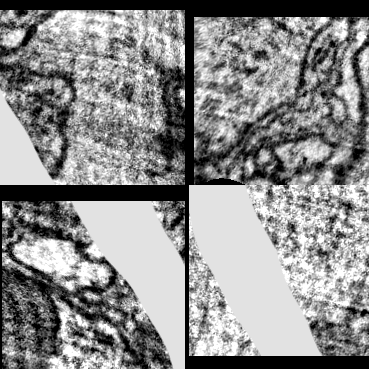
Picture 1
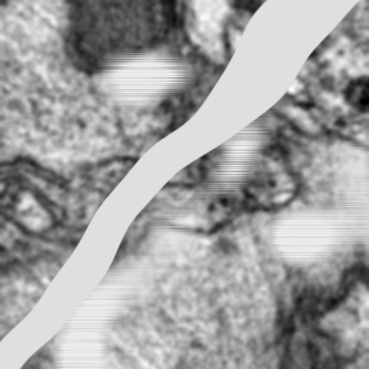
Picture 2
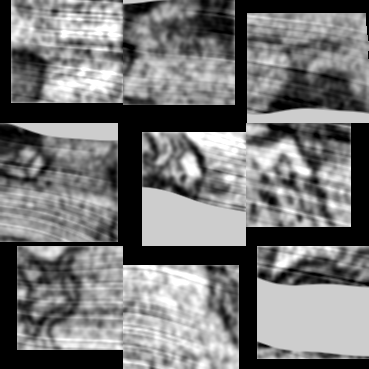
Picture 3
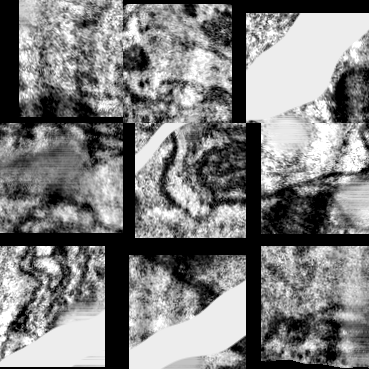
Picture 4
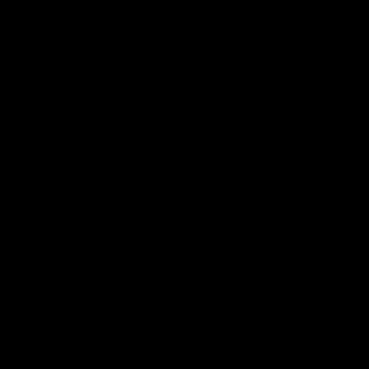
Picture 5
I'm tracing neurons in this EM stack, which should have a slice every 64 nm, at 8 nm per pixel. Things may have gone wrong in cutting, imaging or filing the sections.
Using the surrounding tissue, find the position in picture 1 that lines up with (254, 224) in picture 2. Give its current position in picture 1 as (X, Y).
(72, 136)

